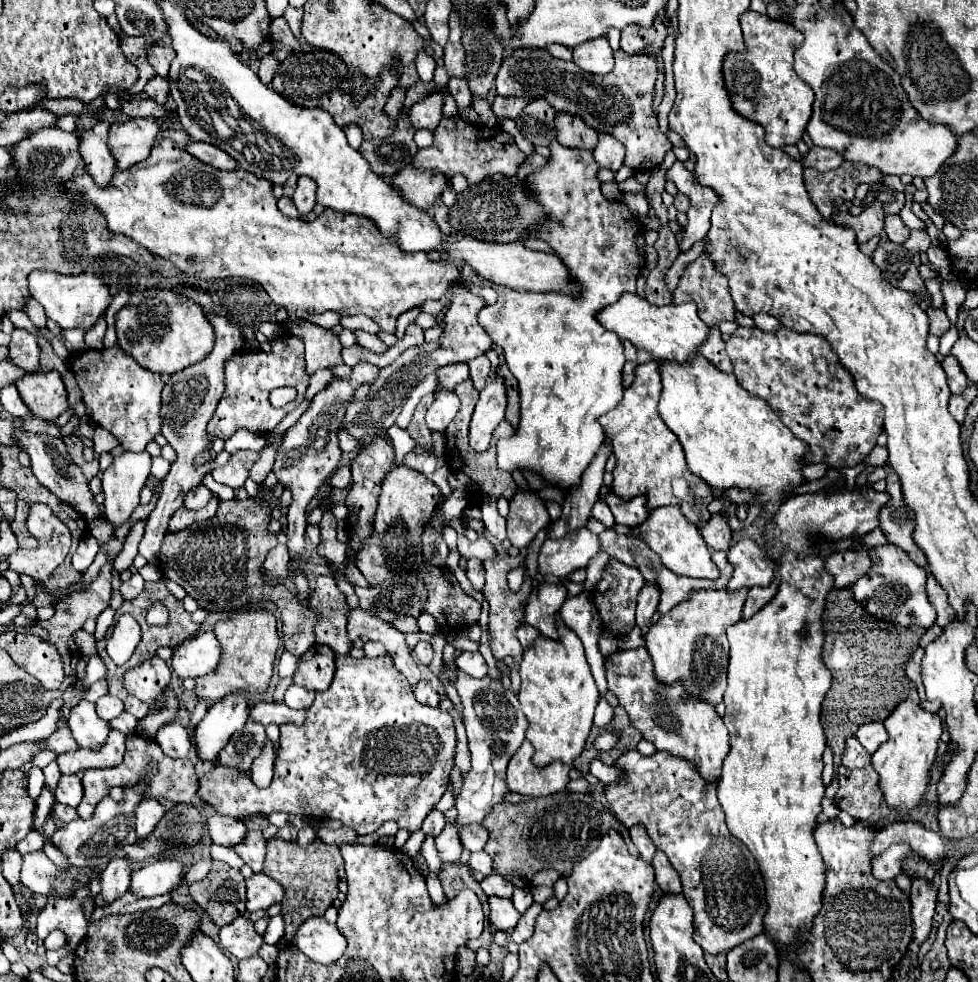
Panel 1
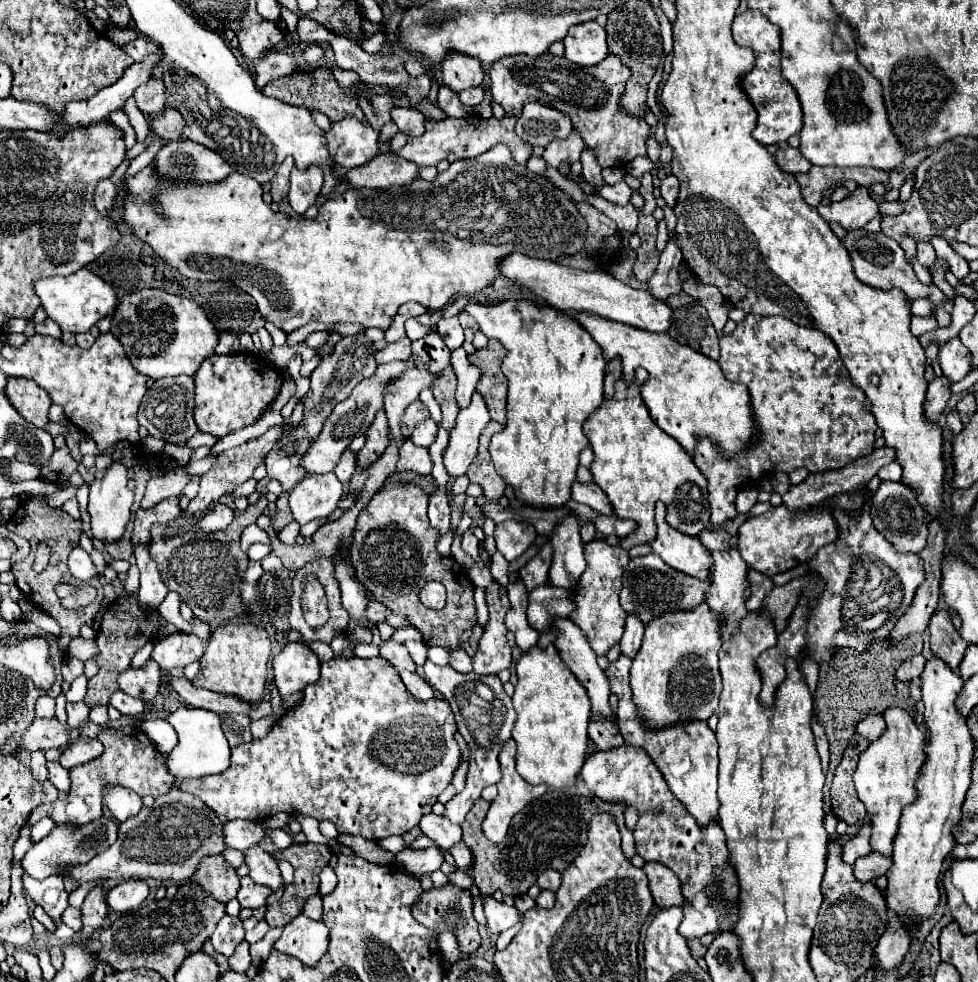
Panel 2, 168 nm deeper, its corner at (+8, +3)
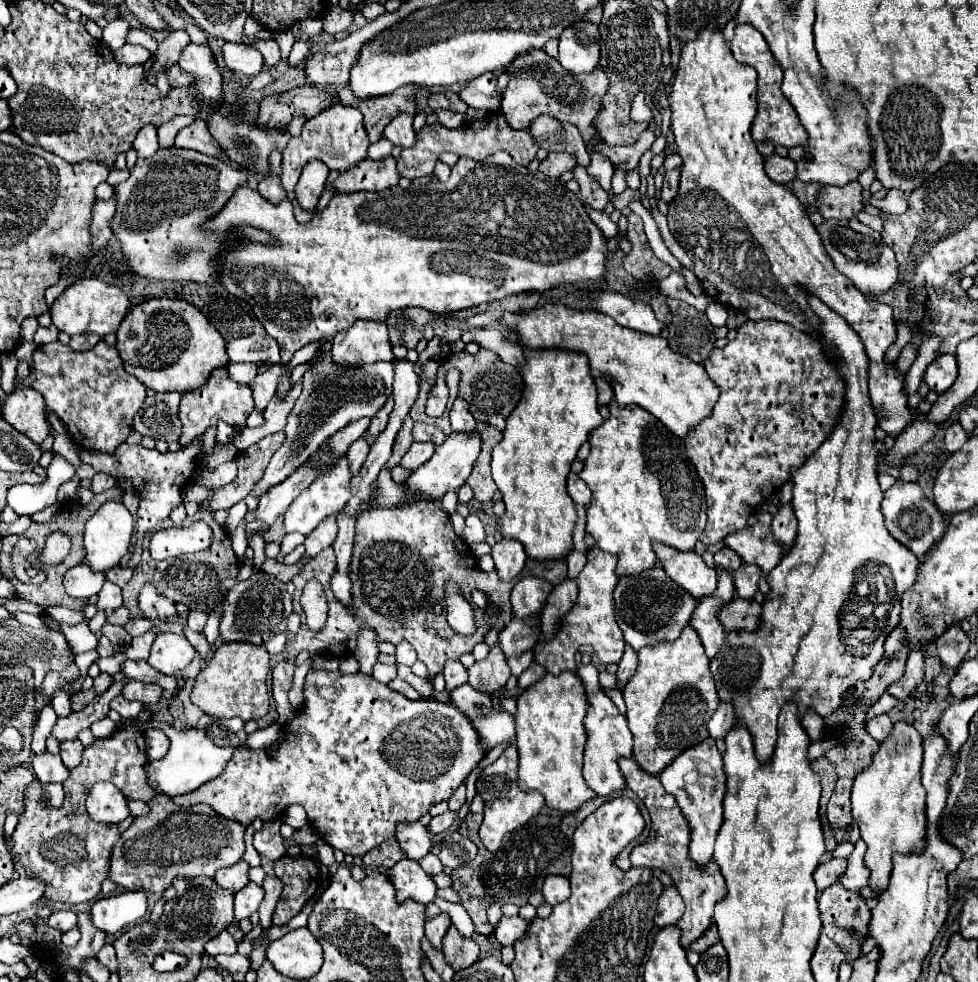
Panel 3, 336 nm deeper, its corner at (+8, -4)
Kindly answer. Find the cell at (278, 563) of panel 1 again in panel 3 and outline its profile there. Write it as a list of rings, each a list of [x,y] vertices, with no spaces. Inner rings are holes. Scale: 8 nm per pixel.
[[[255,571],[249,579],[239,581],[223,601],[223,617],[221,617],[221,639],[223,641],[245,641],[253,645],[265,645],[273,635],[287,631],[287,619],[291,615],[291,595],[287,593],[287,585],[273,575],[263,571]]]

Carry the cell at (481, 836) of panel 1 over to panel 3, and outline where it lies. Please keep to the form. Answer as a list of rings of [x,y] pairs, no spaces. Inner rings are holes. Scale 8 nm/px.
[[[405,823],[405,827],[397,827],[395,837],[409,859],[423,859],[431,851],[435,839],[429,827],[421,823]]]

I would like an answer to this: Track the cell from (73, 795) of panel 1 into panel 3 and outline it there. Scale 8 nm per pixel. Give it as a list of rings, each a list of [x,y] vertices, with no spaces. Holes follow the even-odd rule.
[[[49,751],[33,757],[33,771],[35,777],[45,783],[65,783],[69,777],[69,771],[65,769],[59,755],[51,755]]]

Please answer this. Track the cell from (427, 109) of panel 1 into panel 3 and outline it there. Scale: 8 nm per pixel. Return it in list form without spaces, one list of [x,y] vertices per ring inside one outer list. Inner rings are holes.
[[[399,113],[383,133],[393,145],[399,147],[413,147],[415,145],[415,131],[413,131],[413,115]]]

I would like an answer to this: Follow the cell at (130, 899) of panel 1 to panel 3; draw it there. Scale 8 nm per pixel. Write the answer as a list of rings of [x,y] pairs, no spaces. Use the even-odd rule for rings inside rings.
[[[55,911],[55,913],[49,915],[47,925],[59,929],[61,933],[65,933],[65,931],[69,931],[77,925],[77,915],[73,911]]]

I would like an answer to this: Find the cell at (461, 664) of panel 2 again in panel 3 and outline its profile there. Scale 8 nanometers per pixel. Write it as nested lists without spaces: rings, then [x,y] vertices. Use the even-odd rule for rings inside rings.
[[[449,661],[449,663],[445,663],[443,675],[445,675],[447,691],[451,691],[453,687],[463,685],[463,683],[467,681],[467,669],[463,667],[463,663],[461,663],[461,661]]]

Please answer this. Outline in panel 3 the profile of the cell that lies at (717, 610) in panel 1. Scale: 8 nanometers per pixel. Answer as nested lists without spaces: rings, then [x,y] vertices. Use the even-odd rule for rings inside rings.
[[[687,625],[679,639],[643,647],[639,651],[637,673],[623,687],[623,697],[627,703],[625,717],[635,741],[633,757],[651,775],[663,771],[687,747],[707,739],[707,721],[717,709],[717,689],[697,631]]]

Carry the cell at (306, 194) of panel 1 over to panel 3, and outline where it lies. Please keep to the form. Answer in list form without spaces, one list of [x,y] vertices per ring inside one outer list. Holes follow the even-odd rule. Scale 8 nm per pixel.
[[[317,159],[309,161],[303,167],[303,173],[295,185],[295,199],[299,201],[303,211],[315,211],[315,205],[323,195],[327,175],[329,175],[329,169],[325,167],[325,163]]]

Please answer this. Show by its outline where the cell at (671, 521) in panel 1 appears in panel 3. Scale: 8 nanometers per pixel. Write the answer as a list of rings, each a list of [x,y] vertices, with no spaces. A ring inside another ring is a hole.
[[[657,543],[657,559],[665,573],[697,599],[715,591],[717,573],[707,567],[703,557],[695,551],[679,551],[665,543]]]

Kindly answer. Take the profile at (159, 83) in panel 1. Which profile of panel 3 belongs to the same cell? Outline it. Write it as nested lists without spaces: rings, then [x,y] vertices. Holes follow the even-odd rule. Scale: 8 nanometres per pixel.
[[[145,125],[137,133],[137,139],[133,143],[133,149],[137,151],[139,157],[151,157],[159,149],[159,137],[157,137],[157,127],[155,125]]]

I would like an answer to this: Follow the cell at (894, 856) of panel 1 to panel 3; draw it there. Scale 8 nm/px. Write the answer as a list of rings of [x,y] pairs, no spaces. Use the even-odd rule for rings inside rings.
[[[859,839],[855,843],[855,849],[853,853],[847,857],[849,861],[849,867],[845,871],[845,875],[841,875],[841,883],[845,889],[851,889],[851,891],[861,891],[863,887],[869,885],[869,877],[871,877],[871,871],[865,867],[865,841]]]

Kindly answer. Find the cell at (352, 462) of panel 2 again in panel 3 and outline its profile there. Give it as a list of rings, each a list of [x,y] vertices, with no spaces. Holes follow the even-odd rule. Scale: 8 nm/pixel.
[[[365,437],[357,439],[357,441],[349,447],[347,459],[349,459],[349,473],[351,473],[351,475],[357,475],[357,471],[361,469],[361,465],[363,465],[367,453],[369,453],[369,445],[367,445]]]

